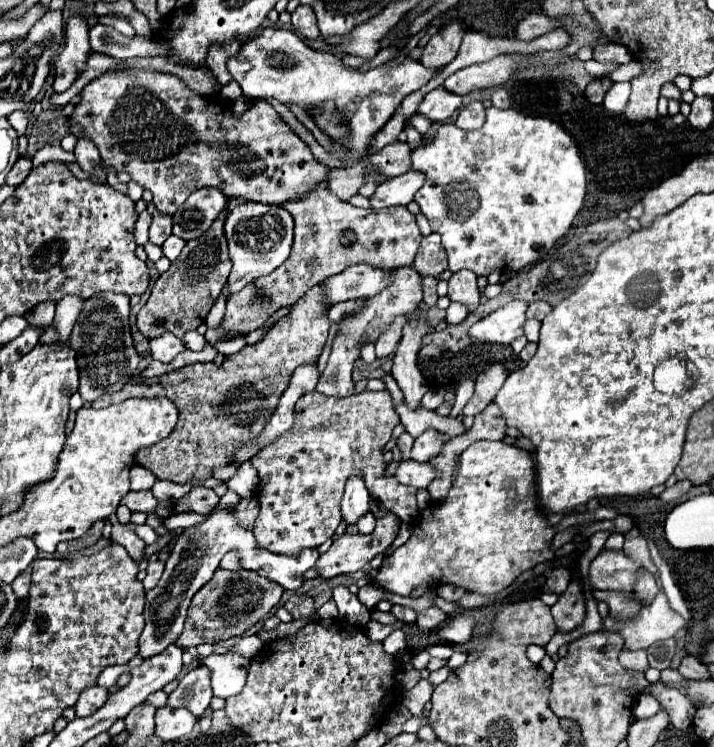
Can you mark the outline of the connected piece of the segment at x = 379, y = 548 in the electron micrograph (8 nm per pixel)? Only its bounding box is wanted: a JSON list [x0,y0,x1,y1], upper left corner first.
[317,512,399,578]

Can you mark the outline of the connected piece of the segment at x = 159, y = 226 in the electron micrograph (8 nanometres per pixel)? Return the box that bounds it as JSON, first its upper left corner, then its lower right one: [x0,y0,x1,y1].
[149,212,173,246]

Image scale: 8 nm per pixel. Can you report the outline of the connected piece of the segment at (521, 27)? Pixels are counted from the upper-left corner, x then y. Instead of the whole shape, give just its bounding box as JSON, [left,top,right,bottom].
[515,14,557,42]

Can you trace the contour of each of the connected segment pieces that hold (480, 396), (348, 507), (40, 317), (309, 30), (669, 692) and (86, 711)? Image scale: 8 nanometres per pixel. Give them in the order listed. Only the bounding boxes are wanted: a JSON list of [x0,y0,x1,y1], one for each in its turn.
[[463,364,509,416],[341,476,371,526],[23,302,55,326],[291,6,319,40],[645,684,697,730],[75,686,107,718]]

